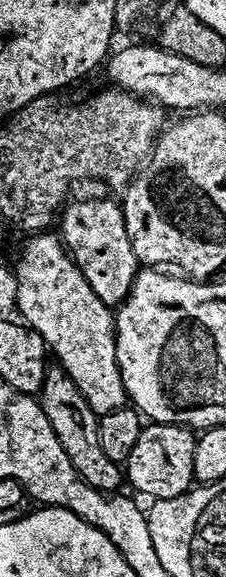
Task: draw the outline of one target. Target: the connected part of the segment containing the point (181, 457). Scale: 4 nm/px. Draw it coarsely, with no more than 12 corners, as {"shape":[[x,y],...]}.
{"shape":[[147,422],[124,479],[151,500],[191,490],[196,435]]}

